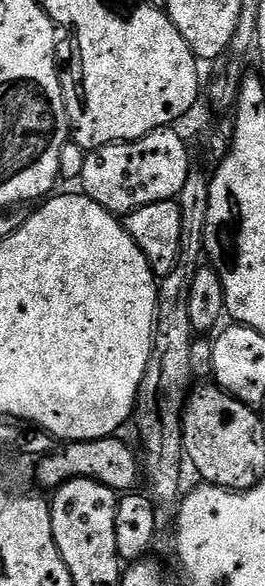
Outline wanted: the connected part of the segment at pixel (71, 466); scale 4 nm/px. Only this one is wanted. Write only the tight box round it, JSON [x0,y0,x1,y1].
[35,435,142,491]

